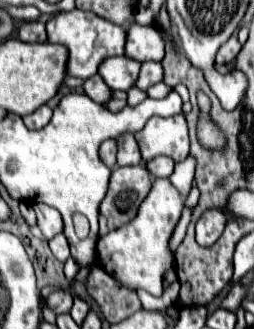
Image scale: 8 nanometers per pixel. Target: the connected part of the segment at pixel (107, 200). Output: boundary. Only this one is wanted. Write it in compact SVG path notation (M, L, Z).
M144 165L112 169L108 193L100 203L100 237L132 221L150 187L152 179Z

